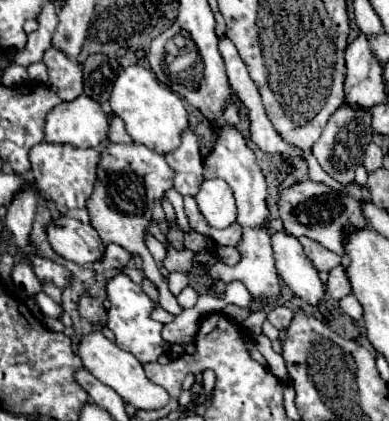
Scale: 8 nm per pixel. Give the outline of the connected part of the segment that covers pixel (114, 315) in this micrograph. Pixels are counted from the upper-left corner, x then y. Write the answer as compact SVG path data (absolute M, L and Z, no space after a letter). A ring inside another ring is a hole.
M123 273L107 279L105 291L107 291L107 299L111 303L111 309L107 313L107 317L109 317L107 319L107 327L115 333L117 345L123 351L133 353L141 363L157 361L157 357L163 353L163 349L161 349L161 343L163 343L161 329L163 329L163 325L153 321L153 319L149 319L149 311L153 309L153 301L143 293L141 285L135 285Z

